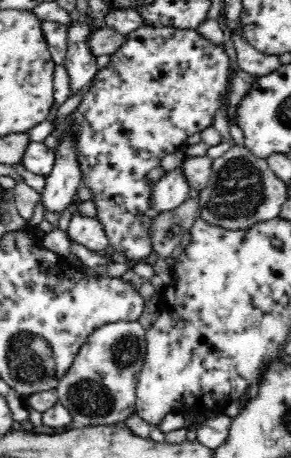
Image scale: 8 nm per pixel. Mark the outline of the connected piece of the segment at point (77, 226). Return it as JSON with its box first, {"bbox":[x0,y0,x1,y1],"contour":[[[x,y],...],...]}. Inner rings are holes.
{"bbox":[65,203,110,253],"contour":[[[78,203],[72,212],[65,233],[71,242],[85,246],[89,251],[96,253],[106,251],[110,245],[110,239],[104,230],[104,225],[96,217],[82,215],[78,209]]]}

